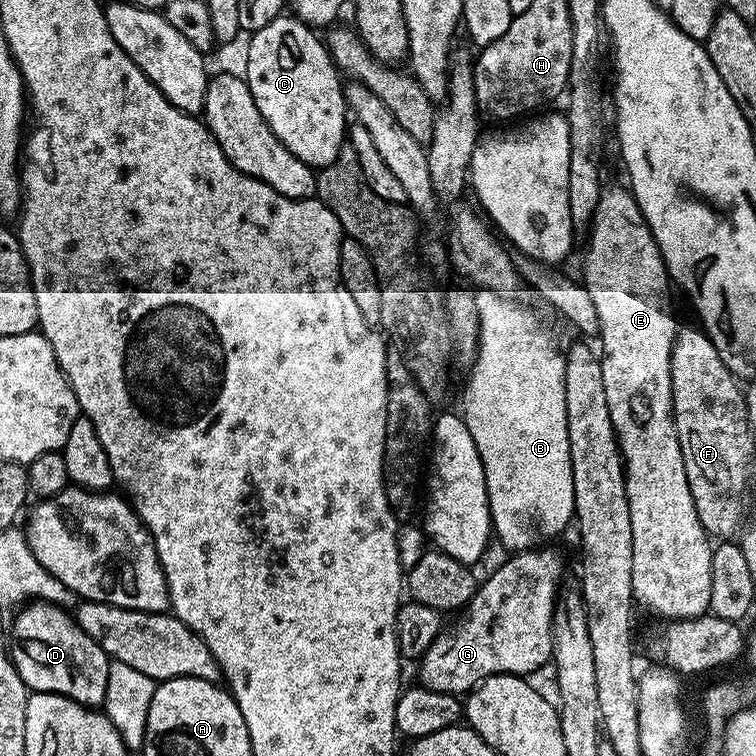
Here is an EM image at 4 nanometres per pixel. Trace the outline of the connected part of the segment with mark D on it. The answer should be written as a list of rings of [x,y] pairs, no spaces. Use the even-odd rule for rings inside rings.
[[[28,602],[20,610],[12,620],[16,645],[11,645],[10,655],[24,685],[32,692],[52,692],[87,708],[99,709],[106,698],[110,663],[102,646],[82,630],[71,611],[59,604]]]

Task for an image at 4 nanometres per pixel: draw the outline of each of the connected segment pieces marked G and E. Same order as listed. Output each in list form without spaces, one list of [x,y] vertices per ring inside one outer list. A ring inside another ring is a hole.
[[[536,546],[531,550],[525,550],[512,555],[509,555],[508,560],[505,564],[490,578],[477,587],[476,592],[473,594],[470,601],[468,601],[466,607],[463,609],[462,614],[464,617],[457,622],[453,628],[445,627],[441,631],[440,635],[434,638],[434,642],[426,650],[424,656],[418,660],[420,665],[420,680],[419,683],[425,688],[430,690],[438,690],[439,692],[450,692],[453,694],[467,694],[476,687],[477,684],[481,684],[486,678],[491,676],[523,676],[527,677],[528,672],[536,672],[545,663],[546,665],[551,661],[552,658],[552,619],[556,613],[556,601],[558,599],[558,593],[561,591],[560,588],[560,560],[551,552],[548,548],[540,548],[544,546]]]
[[[605,187],[600,193],[596,213],[590,225],[588,236],[588,253],[584,256],[584,277],[582,283],[584,289],[590,294],[594,302],[594,310],[598,310],[598,355],[602,366],[602,383],[606,389],[606,406],[610,406],[610,422],[616,431],[616,441],[620,443],[620,456],[624,460],[624,485],[626,486],[626,498],[630,502],[630,530],[634,542],[634,570],[633,598],[635,603],[646,611],[661,616],[661,621],[692,620],[696,616],[705,615],[708,612],[710,602],[710,562],[712,561],[713,541],[705,532],[702,522],[698,522],[698,510],[694,510],[694,498],[690,494],[690,482],[686,478],[686,466],[682,458],[682,446],[678,442],[676,433],[676,421],[672,419],[672,375],[670,374],[670,362],[672,361],[672,347],[676,341],[678,323],[672,313],[672,304],[668,301],[668,288],[670,289],[670,277],[668,267],[664,265],[664,259],[660,253],[658,242],[638,206],[636,197],[627,187]]]

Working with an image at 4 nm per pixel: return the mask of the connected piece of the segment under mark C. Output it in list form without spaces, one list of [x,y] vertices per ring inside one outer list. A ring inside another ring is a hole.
[[[281,14],[274,22],[262,26],[262,30],[251,33],[246,79],[250,94],[254,94],[254,102],[262,118],[266,118],[270,130],[274,130],[290,154],[306,162],[312,169],[319,170],[338,158],[338,150],[346,142],[346,105],[341,73],[333,64],[325,41],[321,37],[319,40],[312,32],[315,31],[304,21],[296,19],[295,15]]]

